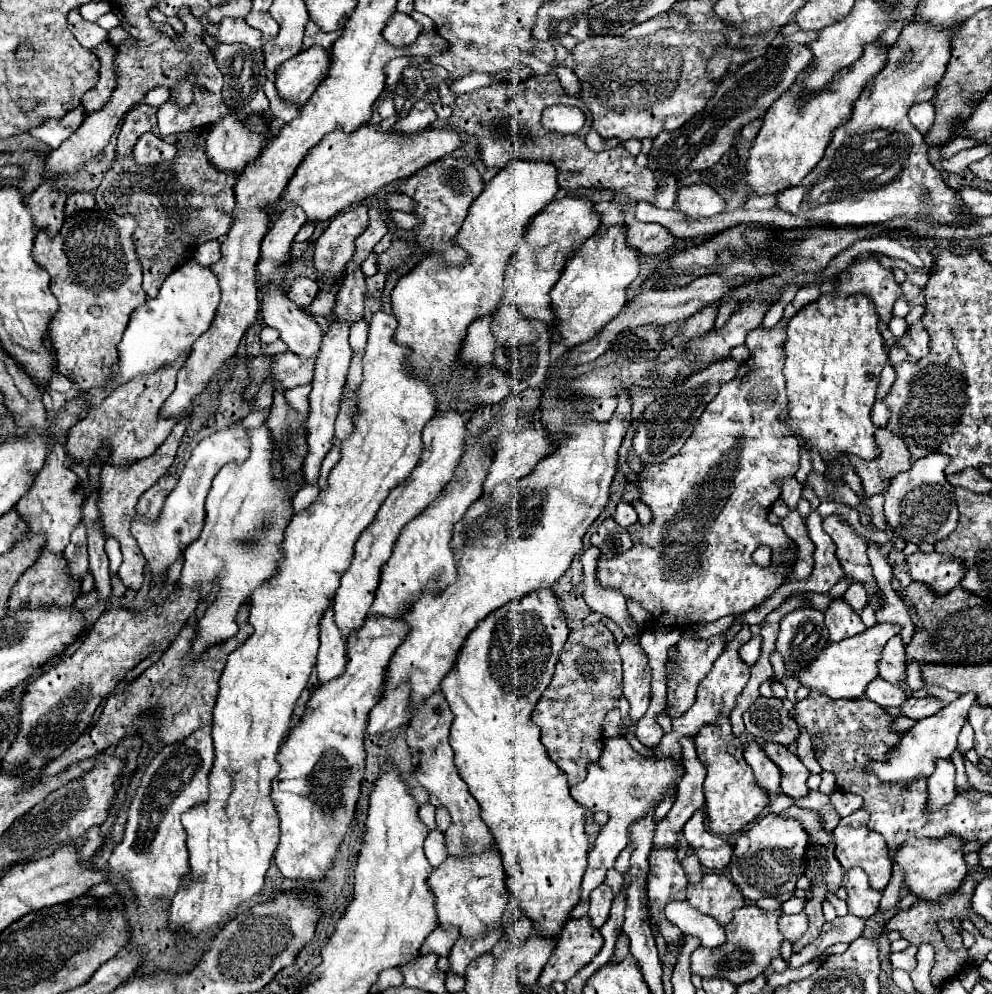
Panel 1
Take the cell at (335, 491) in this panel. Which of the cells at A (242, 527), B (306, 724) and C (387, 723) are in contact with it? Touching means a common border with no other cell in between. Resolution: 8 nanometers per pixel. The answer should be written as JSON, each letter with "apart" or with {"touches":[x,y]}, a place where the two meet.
{"A":{"touches":[278,562]},"B":{"touches":[270,790]},"C":"apart"}

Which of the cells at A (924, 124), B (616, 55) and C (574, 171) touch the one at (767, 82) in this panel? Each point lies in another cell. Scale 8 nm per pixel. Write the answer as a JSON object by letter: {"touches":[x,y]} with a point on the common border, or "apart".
{"A":"apart","B":{"touches":[691,117]},"C":{"touches":[655,182]}}

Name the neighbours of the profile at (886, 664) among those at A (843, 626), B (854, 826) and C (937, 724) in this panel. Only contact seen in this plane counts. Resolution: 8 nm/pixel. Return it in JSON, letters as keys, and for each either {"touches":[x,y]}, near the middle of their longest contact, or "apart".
{"A":"apart","B":"apart","C":"apart"}

